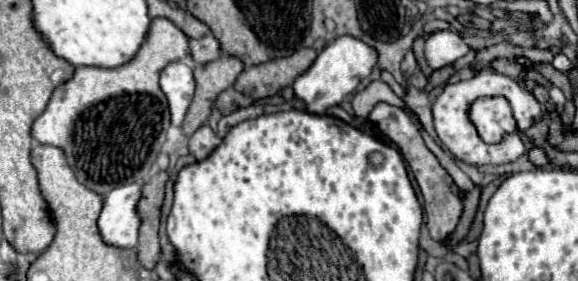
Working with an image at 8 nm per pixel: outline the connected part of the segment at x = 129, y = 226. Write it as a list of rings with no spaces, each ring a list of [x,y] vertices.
[[[123,185],[121,189],[113,189],[103,199],[103,209],[97,219],[99,235],[103,243],[119,249],[135,249],[137,247],[137,229],[141,225],[141,219],[137,215],[137,201],[141,199],[141,185]]]

